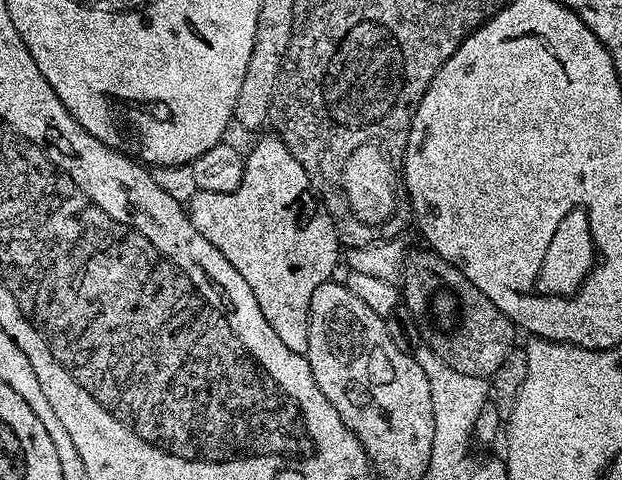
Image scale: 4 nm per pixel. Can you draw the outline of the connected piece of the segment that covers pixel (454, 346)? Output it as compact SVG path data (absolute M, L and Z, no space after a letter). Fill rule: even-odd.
M420 247L404 258L403 272L399 277L400 296L403 298L404 308L411 311L411 315L417 321L421 332L423 344L428 349L433 349L447 367L455 367L455 371L463 371L463 375L472 377L492 378L495 371L499 371L499 363L507 359L507 355L514 349L513 333L515 326L467 275L463 275L447 259L443 259L438 253L434 253L428 247Z

